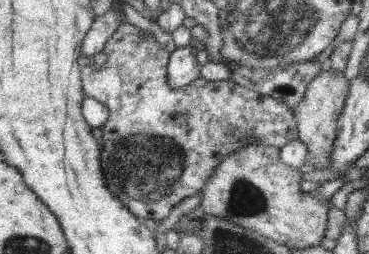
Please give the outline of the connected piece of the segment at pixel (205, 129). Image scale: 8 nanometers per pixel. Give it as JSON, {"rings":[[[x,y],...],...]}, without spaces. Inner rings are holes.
{"rings":[[[129,23],[118,27],[103,53],[107,58],[102,69],[95,68],[90,57],[80,56],[82,90],[86,97],[99,101],[109,111],[109,120],[101,129],[99,138],[101,169],[107,189],[141,220],[165,219],[182,199],[202,191],[226,154],[252,143],[253,139],[279,150],[298,139],[295,117],[289,107],[231,79],[208,81],[200,77],[185,87],[173,89],[167,79],[170,53],[159,47],[153,35],[151,37]]]}

